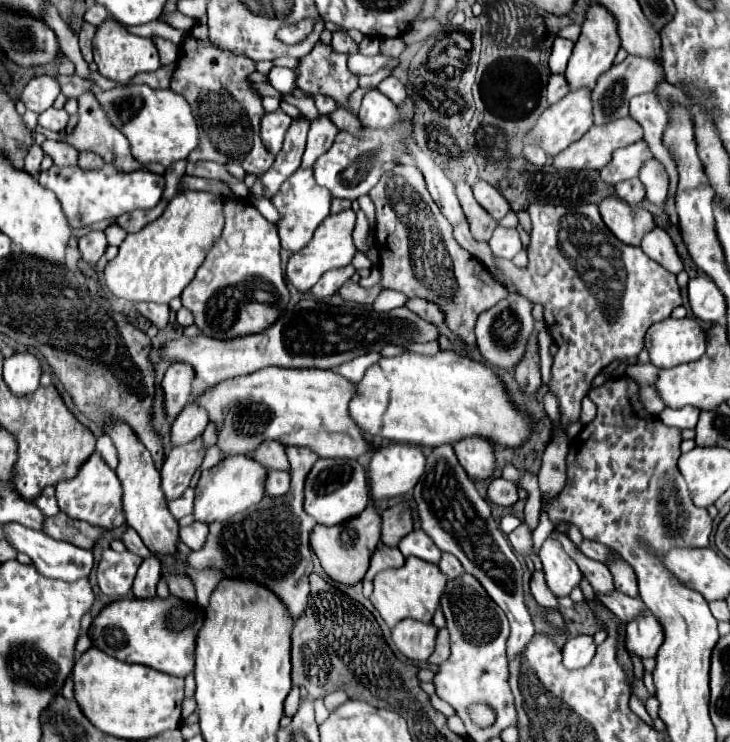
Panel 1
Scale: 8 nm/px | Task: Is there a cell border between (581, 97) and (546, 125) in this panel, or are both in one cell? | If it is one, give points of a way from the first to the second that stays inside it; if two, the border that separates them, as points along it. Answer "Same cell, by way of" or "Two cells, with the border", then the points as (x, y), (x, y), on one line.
Same cell, by way of (552, 116)

